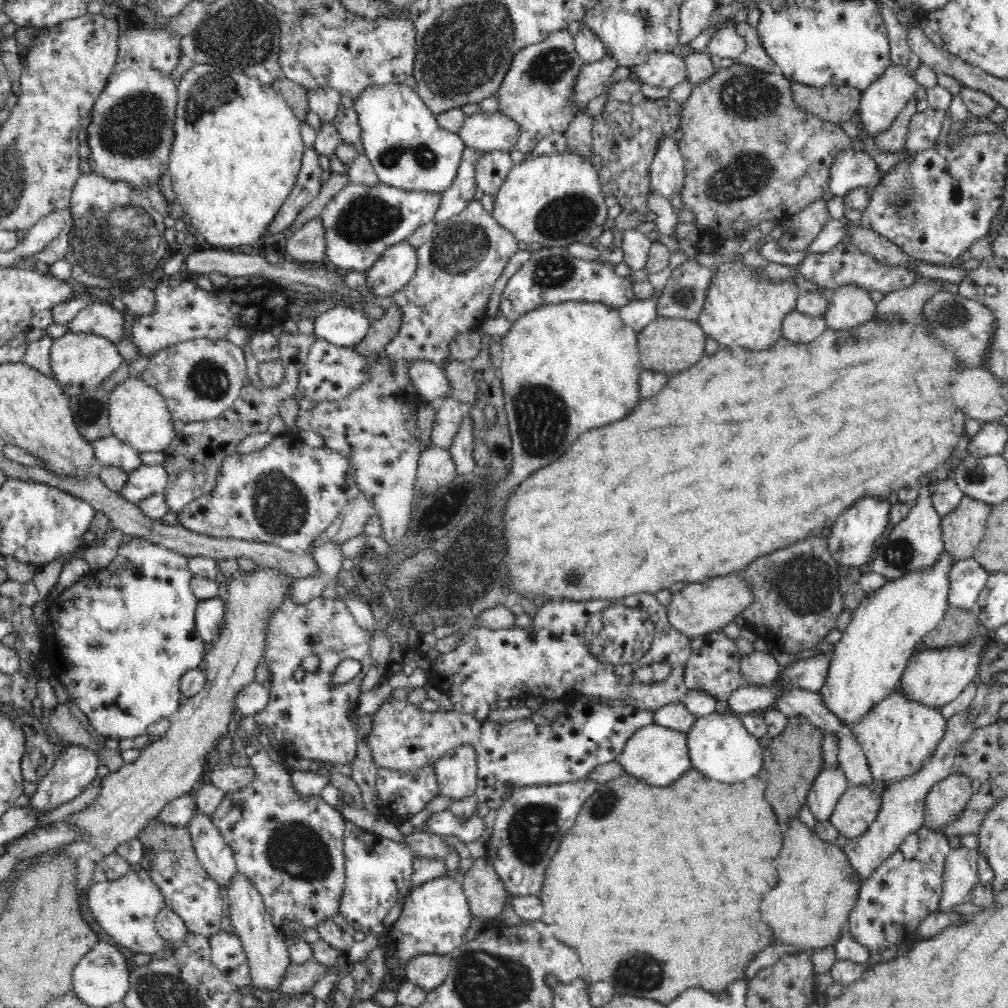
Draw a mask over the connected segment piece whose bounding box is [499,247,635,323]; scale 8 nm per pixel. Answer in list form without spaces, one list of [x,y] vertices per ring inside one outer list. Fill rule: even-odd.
[[[542,247],[531,252],[531,257],[509,278],[503,293],[499,314],[513,323],[524,313],[540,306],[552,306],[560,302],[599,302],[620,310],[634,299],[633,283],[616,274],[608,260],[588,261],[572,256],[565,248]]]

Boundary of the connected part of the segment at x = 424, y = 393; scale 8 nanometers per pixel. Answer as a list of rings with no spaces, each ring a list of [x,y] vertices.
[[[414,359],[409,361],[407,373],[419,398],[426,403],[435,404],[446,399],[449,382],[444,371],[429,360]]]

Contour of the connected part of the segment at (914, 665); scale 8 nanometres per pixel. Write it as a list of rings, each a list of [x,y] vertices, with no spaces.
[[[980,634],[979,638],[975,638],[974,643],[964,647],[942,647],[915,653],[909,658],[904,674],[899,680],[899,690],[911,698],[912,702],[941,709],[944,704],[956,700],[956,697],[976,680],[980,656],[986,650],[987,644],[987,638]]]

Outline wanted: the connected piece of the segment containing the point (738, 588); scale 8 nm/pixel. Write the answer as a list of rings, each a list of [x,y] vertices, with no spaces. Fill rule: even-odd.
[[[739,574],[707,579],[705,582],[688,583],[673,594],[667,606],[668,621],[675,629],[691,639],[706,633],[722,631],[730,622],[740,620],[740,614],[754,602],[754,591]]]

